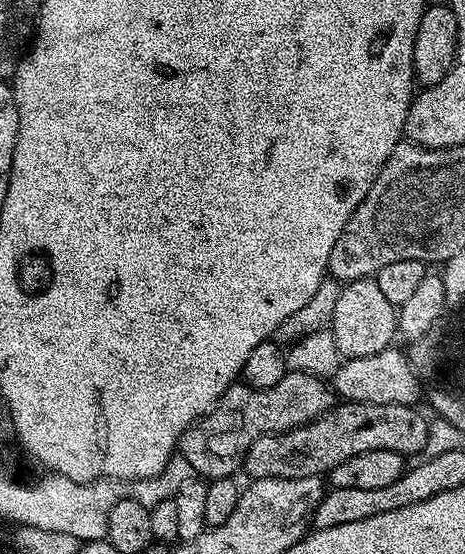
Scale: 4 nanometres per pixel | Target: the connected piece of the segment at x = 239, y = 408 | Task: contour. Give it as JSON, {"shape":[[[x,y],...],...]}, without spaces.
{"shape":[[[287,371],[278,381],[278,385],[270,385],[270,389],[254,389],[243,381],[233,382],[230,389],[222,393],[216,404],[208,408],[208,413],[197,419],[192,426],[186,428],[184,436],[178,444],[178,454],[190,461],[193,472],[205,480],[231,479],[244,466],[244,458],[254,441],[263,435],[281,435],[283,431],[292,431],[303,423],[314,421],[320,415],[325,415],[334,406],[334,391],[323,378],[304,371]]]}

